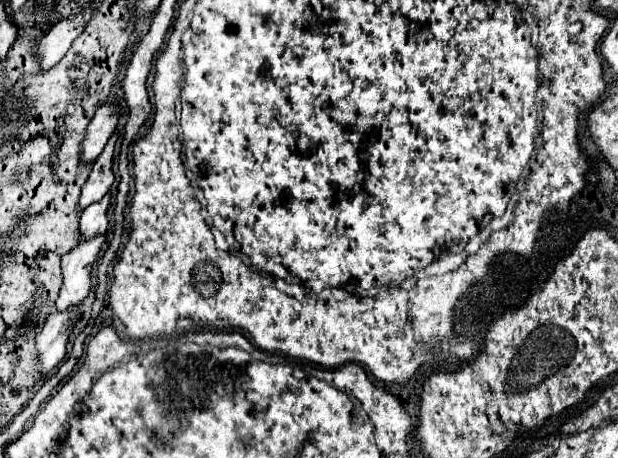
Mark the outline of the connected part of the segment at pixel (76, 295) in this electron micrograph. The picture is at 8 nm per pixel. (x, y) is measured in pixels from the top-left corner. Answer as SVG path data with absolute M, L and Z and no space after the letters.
M93 237L87 241L81 241L79 245L75 245L69 253L63 255L61 259L61 271L63 271L63 285L57 297L57 311L67 311L69 307L79 305L89 289L93 287L91 283L91 269L93 263L101 251L105 243L105 237Z

